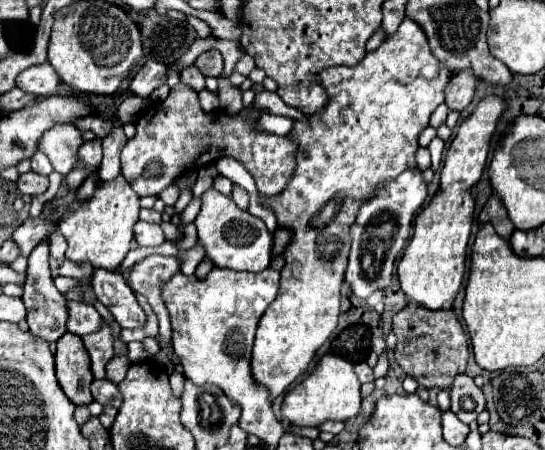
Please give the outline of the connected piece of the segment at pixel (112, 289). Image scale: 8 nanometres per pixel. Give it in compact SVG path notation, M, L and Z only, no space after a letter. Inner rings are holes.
M97 270L97 274L93 274L91 278L91 284L97 300L111 310L121 328L145 326L147 316L121 274L109 274L107 270Z

